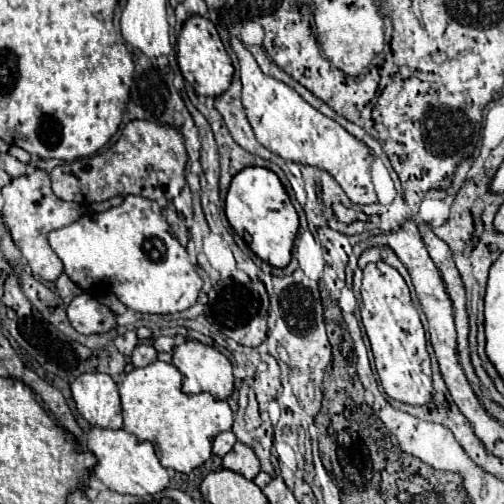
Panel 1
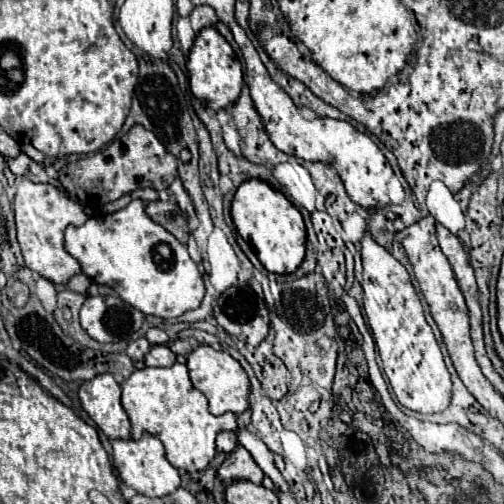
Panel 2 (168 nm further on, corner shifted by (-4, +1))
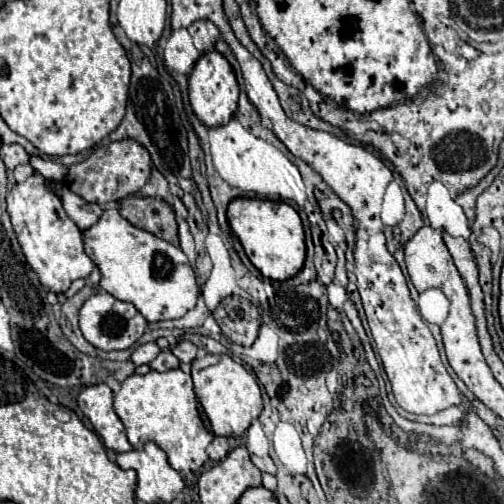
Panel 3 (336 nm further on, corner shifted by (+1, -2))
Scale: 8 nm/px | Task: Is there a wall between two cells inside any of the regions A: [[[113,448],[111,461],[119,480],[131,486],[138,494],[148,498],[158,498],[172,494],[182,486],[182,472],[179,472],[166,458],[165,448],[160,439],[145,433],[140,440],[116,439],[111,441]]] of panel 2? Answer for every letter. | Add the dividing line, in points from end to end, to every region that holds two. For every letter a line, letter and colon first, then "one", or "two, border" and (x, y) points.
A: one

